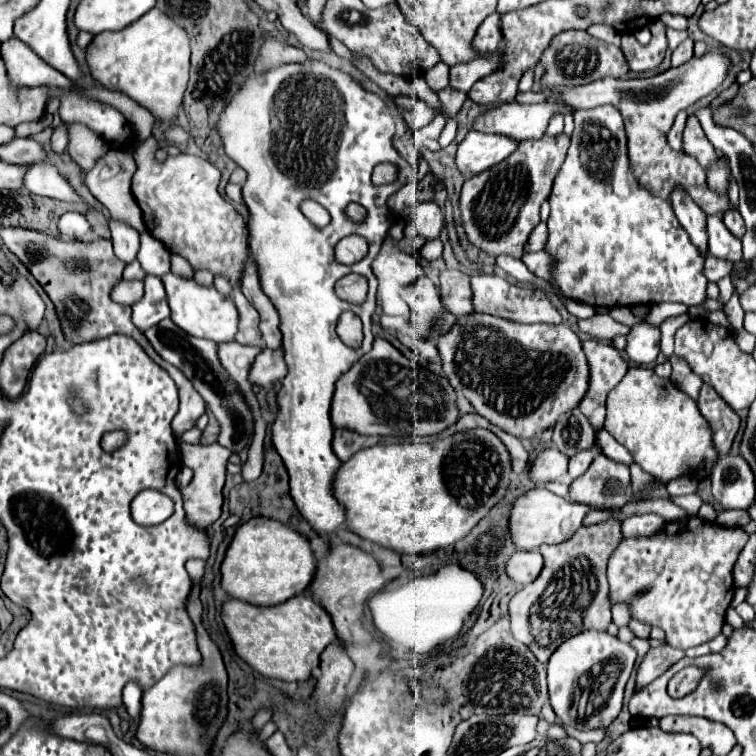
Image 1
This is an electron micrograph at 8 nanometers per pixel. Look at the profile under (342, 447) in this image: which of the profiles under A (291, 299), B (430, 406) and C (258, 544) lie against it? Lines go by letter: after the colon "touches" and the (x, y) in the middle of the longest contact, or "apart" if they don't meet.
A: touches (332, 448)
B: touches (358, 432)
C: apart

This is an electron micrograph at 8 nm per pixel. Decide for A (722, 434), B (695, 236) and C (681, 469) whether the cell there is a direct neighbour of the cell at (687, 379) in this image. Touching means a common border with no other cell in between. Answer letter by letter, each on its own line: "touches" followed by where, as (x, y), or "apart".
A: touches (699, 391)
B: apart
C: touches (681, 390)

